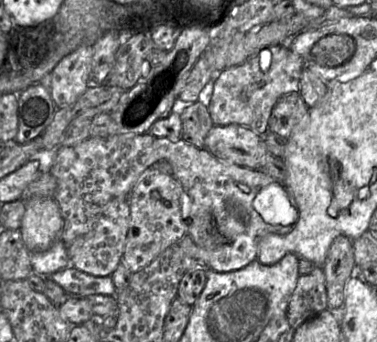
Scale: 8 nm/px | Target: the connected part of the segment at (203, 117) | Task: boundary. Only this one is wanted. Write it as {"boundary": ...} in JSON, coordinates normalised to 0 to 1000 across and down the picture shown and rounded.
{"boundary":[[[523,295],[488,316],[477,336],[483,406],[523,430],[544,433],[544,404],[568,360],[552,313]]]}

